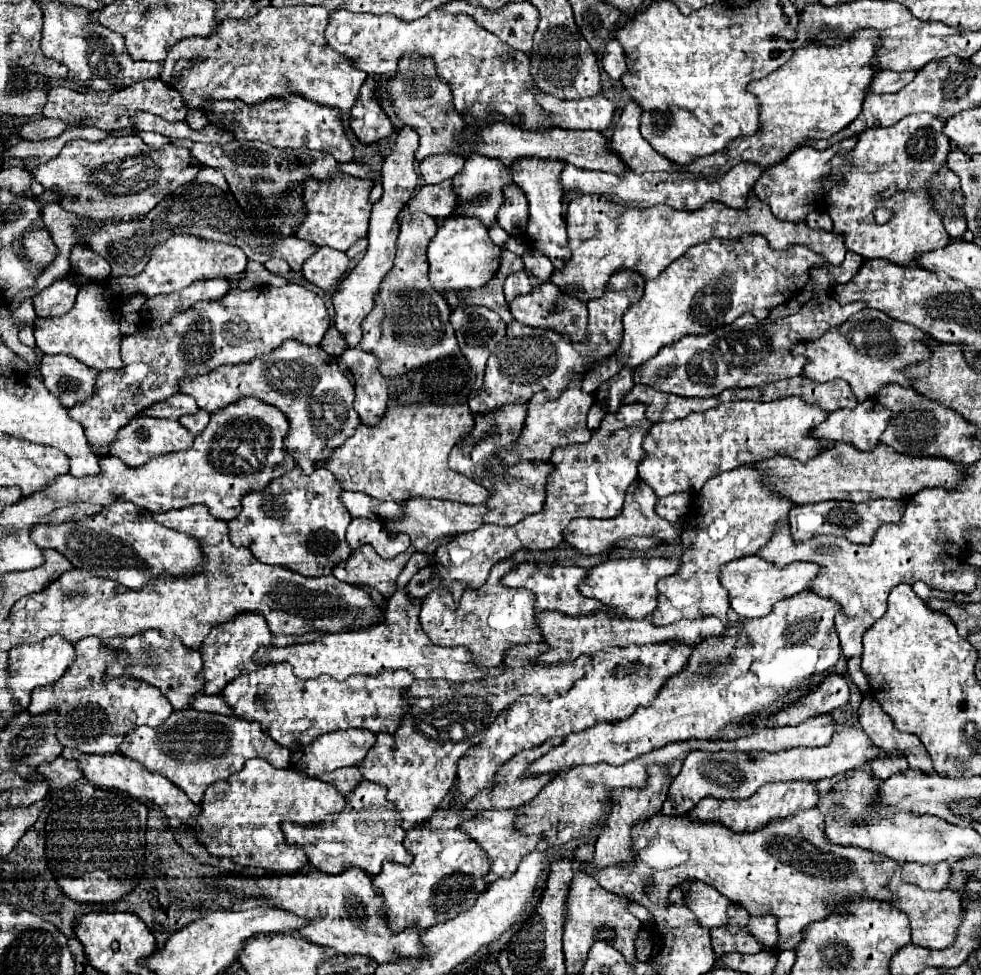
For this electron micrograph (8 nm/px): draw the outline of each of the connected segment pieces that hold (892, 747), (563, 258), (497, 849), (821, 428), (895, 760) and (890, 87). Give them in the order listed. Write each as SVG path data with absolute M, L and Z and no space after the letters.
M866 695L858 707L858 719L862 729L870 735L870 739L886 749L886 751L900 751L908 759L912 769L918 769L922 773L934 773L932 759L928 751L922 747L920 739L910 733L900 733L892 719L882 711L880 703L874 701L870 695Z
M520 159L514 163L514 183L526 193L530 203L530 219L526 237L534 241L532 247L546 255L554 269L564 269L570 261L570 247L568 247L568 231L562 217L562 189L558 185L558 173L562 171L562 161L546 161L544 159Z
M500 809L500 811L480 811L474 819L462 823L462 831L472 837L474 841L480 843L480 847L488 853L490 857L490 875L492 877L510 877L518 869L518 863L534 851L534 847L542 841L542 835L522 835L514 827L514 821L518 819L520 809Z
M868 399L858 403L854 409L838 409L820 423L812 435L816 439L846 441L856 445L860 451L870 451L880 443L882 431L890 423L890 411L882 403Z
M886 757L886 759L878 759L878 761L872 761L870 763L870 769L872 769L872 775L880 781L888 779L890 775L894 773L902 773L902 771L908 771L908 763L904 757Z
M878 71L878 75L874 77L872 81L872 91L874 93L896 93L900 91L902 87L906 87L914 77L916 77L918 71Z

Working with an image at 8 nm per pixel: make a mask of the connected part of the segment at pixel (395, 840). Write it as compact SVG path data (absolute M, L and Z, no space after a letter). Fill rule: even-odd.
M362 781L352 793L348 793L346 799L350 803L340 815L318 825L302 827L296 823L292 825L292 821L282 821L286 841L302 845L310 863L316 869L332 875L350 867L360 867L368 875L376 875L384 861L410 865L414 857L402 845L406 835L402 829L402 815L398 815L398 811L394 811L394 805L386 799L386 789L376 783Z

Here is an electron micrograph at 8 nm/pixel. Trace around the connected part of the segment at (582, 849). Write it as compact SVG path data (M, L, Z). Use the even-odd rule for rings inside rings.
M582 843L578 849L576 849L576 859L580 861L580 865L588 863L594 855L594 845L592 843Z

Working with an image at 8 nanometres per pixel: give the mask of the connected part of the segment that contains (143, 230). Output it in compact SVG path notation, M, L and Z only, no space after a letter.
M202 167L194 181L180 187L180 193L162 199L162 203L158 203L158 207L154 207L146 217L132 221L104 221L104 223L88 219L76 231L76 239L78 243L86 243L92 251L102 255L110 263L112 275L138 275L146 267L148 263L146 257L150 255L152 247L156 247L156 243L166 241L170 235L174 235L176 229L182 235L186 233L186 235L198 235L200 239L234 243L246 253L248 259L258 263L264 263L270 257L282 257L296 273L302 269L304 261L318 249L314 243L302 241L298 237L286 237L284 241L278 243L272 237L260 237L258 233L250 231L248 217L244 217L242 209L238 207L222 171L214 167Z

